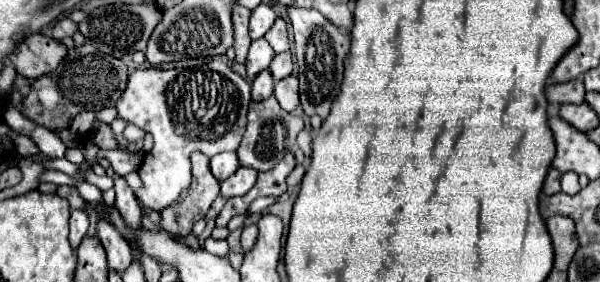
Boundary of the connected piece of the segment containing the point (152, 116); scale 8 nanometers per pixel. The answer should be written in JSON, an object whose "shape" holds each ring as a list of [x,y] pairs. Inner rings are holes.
{"shape":[[[221,61],[191,69],[137,69],[129,75],[129,83],[117,101],[117,117],[137,125],[153,135],[153,149],[145,153],[139,177],[143,187],[135,193],[143,207],[163,211],[177,201],[183,189],[191,183],[189,155],[201,151],[217,155],[237,151],[247,127],[247,107],[251,101],[249,83]]]}

